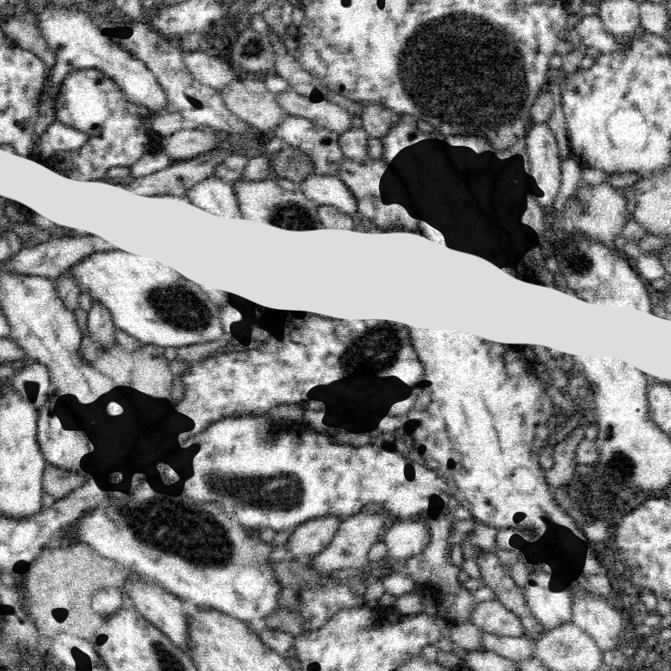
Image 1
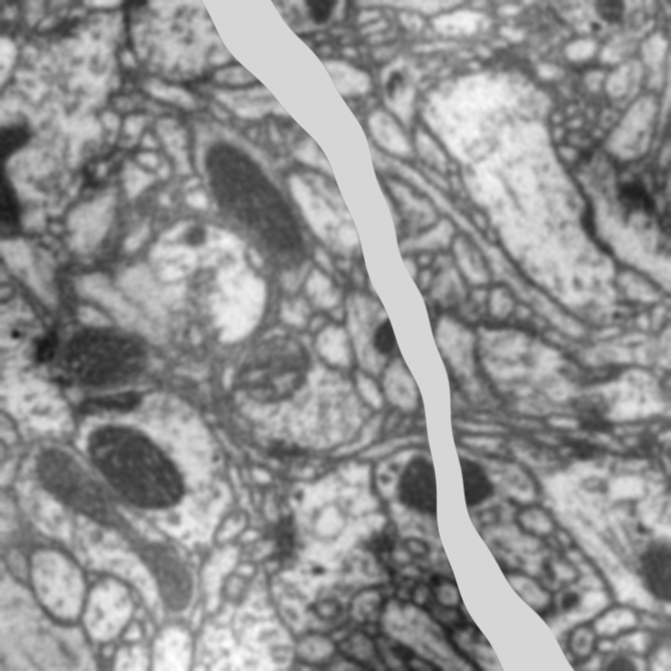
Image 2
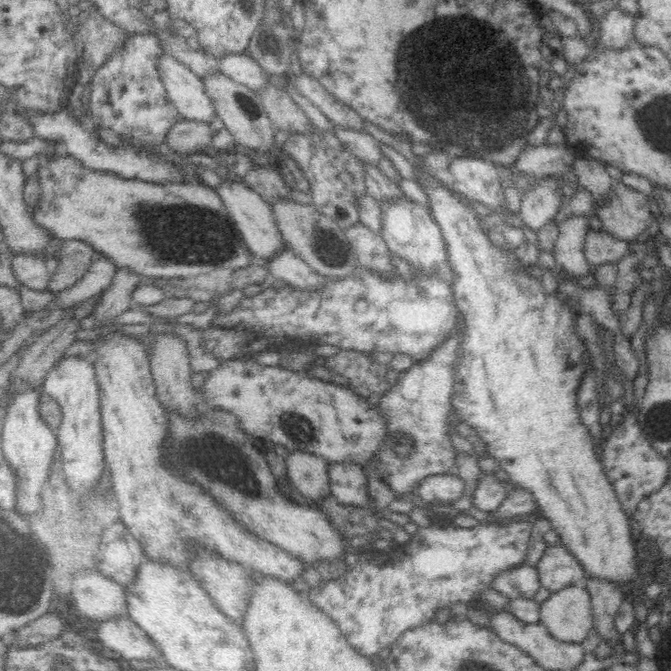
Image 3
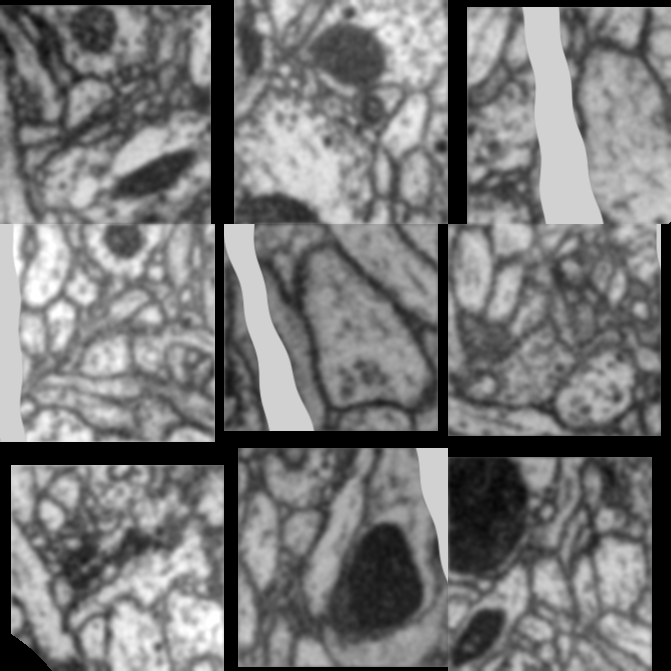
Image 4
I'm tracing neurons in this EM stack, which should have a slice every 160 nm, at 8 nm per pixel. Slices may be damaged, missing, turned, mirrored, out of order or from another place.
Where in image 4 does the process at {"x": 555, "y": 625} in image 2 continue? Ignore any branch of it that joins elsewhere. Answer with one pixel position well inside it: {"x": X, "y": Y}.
{"x": 136, "y": 184}

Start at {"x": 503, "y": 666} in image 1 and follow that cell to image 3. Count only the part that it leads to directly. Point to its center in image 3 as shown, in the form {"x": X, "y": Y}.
{"x": 555, "y": 657}

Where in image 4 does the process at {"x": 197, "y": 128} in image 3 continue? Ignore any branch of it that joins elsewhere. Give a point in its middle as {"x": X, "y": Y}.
{"x": 300, "y": 531}

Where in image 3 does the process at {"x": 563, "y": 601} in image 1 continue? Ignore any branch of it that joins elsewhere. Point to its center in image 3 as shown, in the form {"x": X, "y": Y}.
{"x": 557, "y": 569}

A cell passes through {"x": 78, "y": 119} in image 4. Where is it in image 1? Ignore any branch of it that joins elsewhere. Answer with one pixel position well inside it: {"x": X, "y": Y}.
{"x": 406, "y": 540}

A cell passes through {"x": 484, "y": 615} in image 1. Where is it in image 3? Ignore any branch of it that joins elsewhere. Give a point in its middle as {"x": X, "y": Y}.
{"x": 520, "y": 583}

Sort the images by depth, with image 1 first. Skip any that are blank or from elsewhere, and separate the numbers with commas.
1, 3, 4, 2

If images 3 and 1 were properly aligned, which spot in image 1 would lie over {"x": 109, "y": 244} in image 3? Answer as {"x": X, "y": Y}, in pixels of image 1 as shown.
{"x": 86, "y": 305}

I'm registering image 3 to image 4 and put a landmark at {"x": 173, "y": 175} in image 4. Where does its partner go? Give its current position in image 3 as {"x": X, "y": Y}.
{"x": 444, "y": 599}

